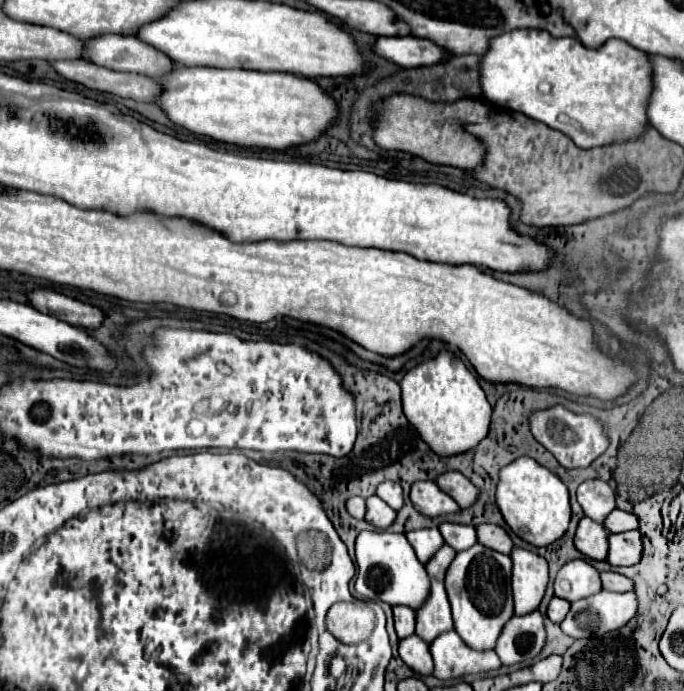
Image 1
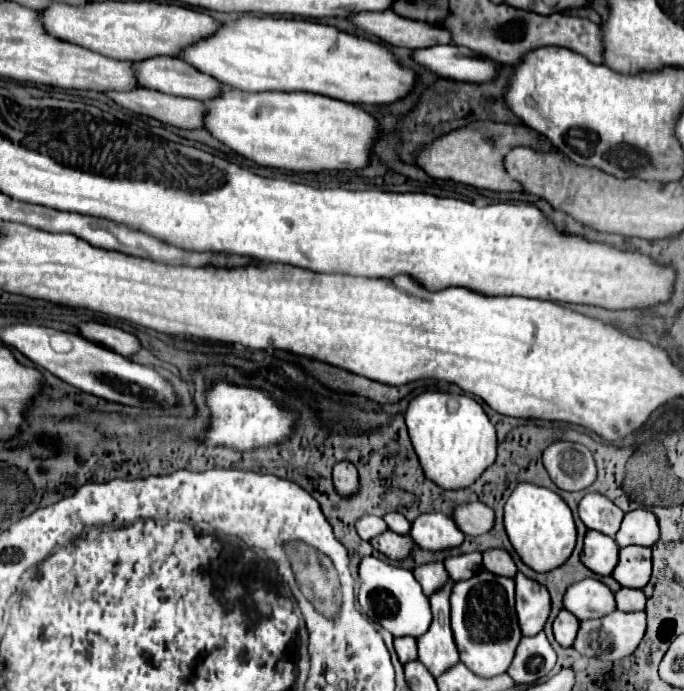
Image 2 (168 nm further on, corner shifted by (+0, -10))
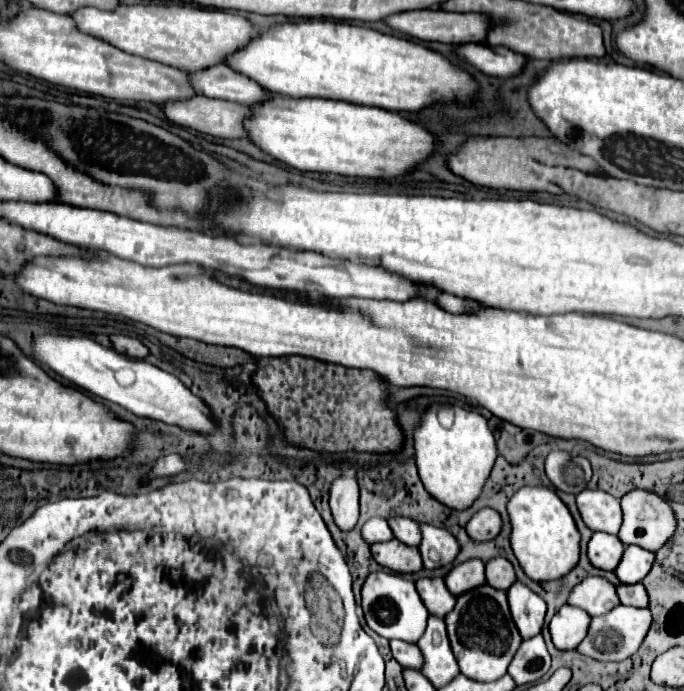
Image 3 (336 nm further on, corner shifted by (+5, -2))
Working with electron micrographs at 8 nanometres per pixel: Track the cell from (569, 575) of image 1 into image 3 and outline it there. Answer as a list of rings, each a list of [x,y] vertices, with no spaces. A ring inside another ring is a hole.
[[[588,576],[576,584],[568,596],[568,604],[582,608],[590,616],[602,616],[620,604],[616,588],[600,576]]]

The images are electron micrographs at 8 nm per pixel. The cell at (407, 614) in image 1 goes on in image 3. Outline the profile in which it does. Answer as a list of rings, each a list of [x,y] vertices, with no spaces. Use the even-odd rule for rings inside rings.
[[[390,640],[390,648],[392,648],[392,656],[404,666],[404,668],[420,668],[420,664],[424,662],[424,658],[420,656],[420,650],[416,648],[416,644],[404,642],[404,640]]]

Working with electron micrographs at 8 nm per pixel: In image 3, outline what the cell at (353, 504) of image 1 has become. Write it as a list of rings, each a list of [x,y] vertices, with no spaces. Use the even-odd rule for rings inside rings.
[[[370,518],[364,526],[362,526],[362,538],[372,544],[374,540],[390,540],[394,534],[388,528],[388,522],[384,518]]]

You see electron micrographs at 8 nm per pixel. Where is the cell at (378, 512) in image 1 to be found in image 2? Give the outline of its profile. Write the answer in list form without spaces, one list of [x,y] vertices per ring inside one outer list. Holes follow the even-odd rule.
[[[387,530],[381,536],[373,538],[371,546],[375,550],[379,550],[381,554],[385,554],[387,558],[391,558],[391,560],[405,560],[407,556],[411,556],[415,544],[409,536],[401,536],[401,534],[395,534],[395,532]]]

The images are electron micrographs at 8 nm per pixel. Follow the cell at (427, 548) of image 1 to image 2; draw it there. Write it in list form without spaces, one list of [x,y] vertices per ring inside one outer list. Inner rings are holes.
[[[435,562],[435,564],[427,564],[427,566],[419,566],[415,568],[415,578],[417,582],[421,584],[425,596],[433,596],[433,592],[437,588],[441,588],[441,584],[445,584],[445,566],[441,562]]]

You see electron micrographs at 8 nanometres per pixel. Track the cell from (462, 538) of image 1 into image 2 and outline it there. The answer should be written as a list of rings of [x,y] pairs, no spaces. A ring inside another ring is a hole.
[[[469,552],[461,556],[449,556],[445,560],[445,570],[449,578],[453,580],[467,580],[469,576],[475,576],[483,566],[481,552]]]

